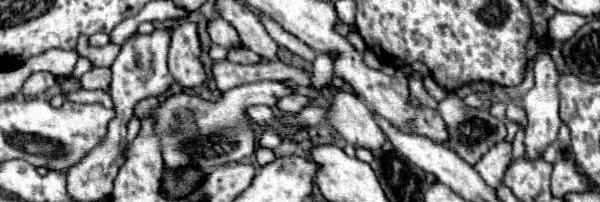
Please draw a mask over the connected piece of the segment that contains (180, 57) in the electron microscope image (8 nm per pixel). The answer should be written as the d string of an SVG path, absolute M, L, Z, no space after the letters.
M182 22L172 30L172 44L168 56L168 70L182 88L198 88L206 80L200 62L202 46L196 22Z

